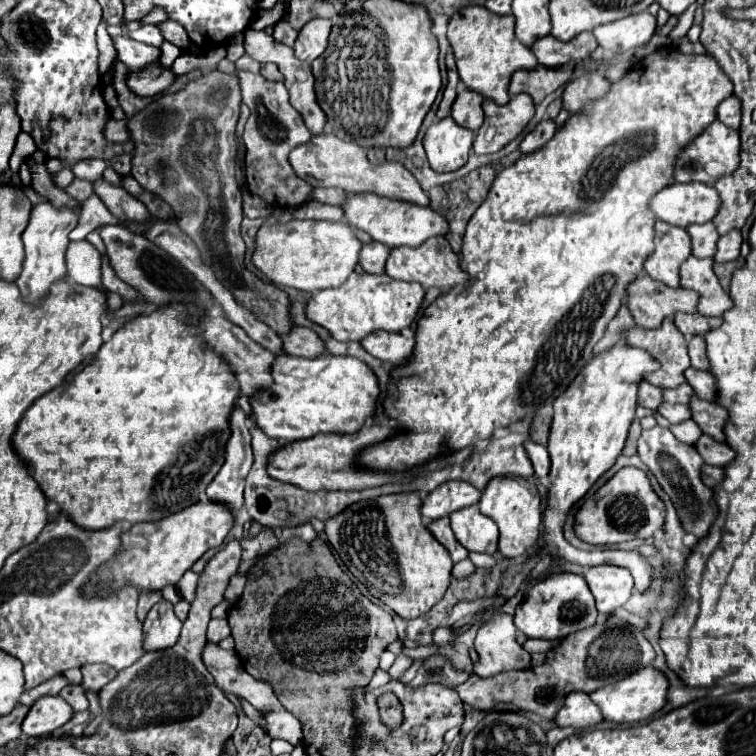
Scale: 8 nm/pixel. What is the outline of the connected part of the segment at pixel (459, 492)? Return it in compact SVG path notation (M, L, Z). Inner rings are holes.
M447 481L423 499L421 515L425 523L429 523L433 519L451 515L453 511L459 511L463 507L475 505L479 503L479 499L481 499L481 491L475 489L473 485L465 481Z

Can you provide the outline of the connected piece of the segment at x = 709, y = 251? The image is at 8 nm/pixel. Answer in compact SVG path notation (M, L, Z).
M713 221L703 225L689 225L687 227L691 241L693 241L693 255L695 257L715 257L715 247L719 241L719 233L715 231Z

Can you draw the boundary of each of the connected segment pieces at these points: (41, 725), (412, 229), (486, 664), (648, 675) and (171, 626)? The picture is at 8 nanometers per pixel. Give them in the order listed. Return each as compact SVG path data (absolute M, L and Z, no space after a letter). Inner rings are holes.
M45 695L33 703L23 719L23 733L29 737L47 737L73 717L71 705L59 695Z
M359 193L349 195L347 201L341 205L345 211L345 221L357 229L367 231L375 241L387 247L419 247L429 237L447 235L447 219L429 207L419 207L407 201L395 201L387 197L379 197L375 193Z
M493 611L475 637L475 651L479 653L479 663L473 671L481 677L491 677L501 671L529 669L531 655L517 643L517 627L513 617L503 611Z
M643 667L643 671L635 671L635 675L629 675L627 679L601 687L591 693L593 703L601 709L603 717L613 723L639 723L645 719L651 719L655 713L659 713L667 703L667 691L669 691L669 679L663 671L655 667Z
M159 601L151 607L143 623L143 647L145 651L167 649L175 645L181 633L181 621L173 613L173 605L169 601Z

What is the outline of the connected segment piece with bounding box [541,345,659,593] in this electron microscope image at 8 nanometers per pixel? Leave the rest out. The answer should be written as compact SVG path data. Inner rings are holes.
M613 345L611 349L595 355L575 377L575 383L571 383L571 387L567 387L567 391L555 399L555 415L547 445L551 455L551 489L543 513L541 541L544 545L555 544L556 556L564 561L590 567L621 565L629 569L635 579L635 593L645 593L653 581L653 567L645 557L641 557L637 551L623 549L576 549L563 539L563 523L571 505L579 501L607 469L613 467L615 459L623 451L629 425L635 419L639 383L645 379L645 373L657 369L657 359L643 349L629 345Z

